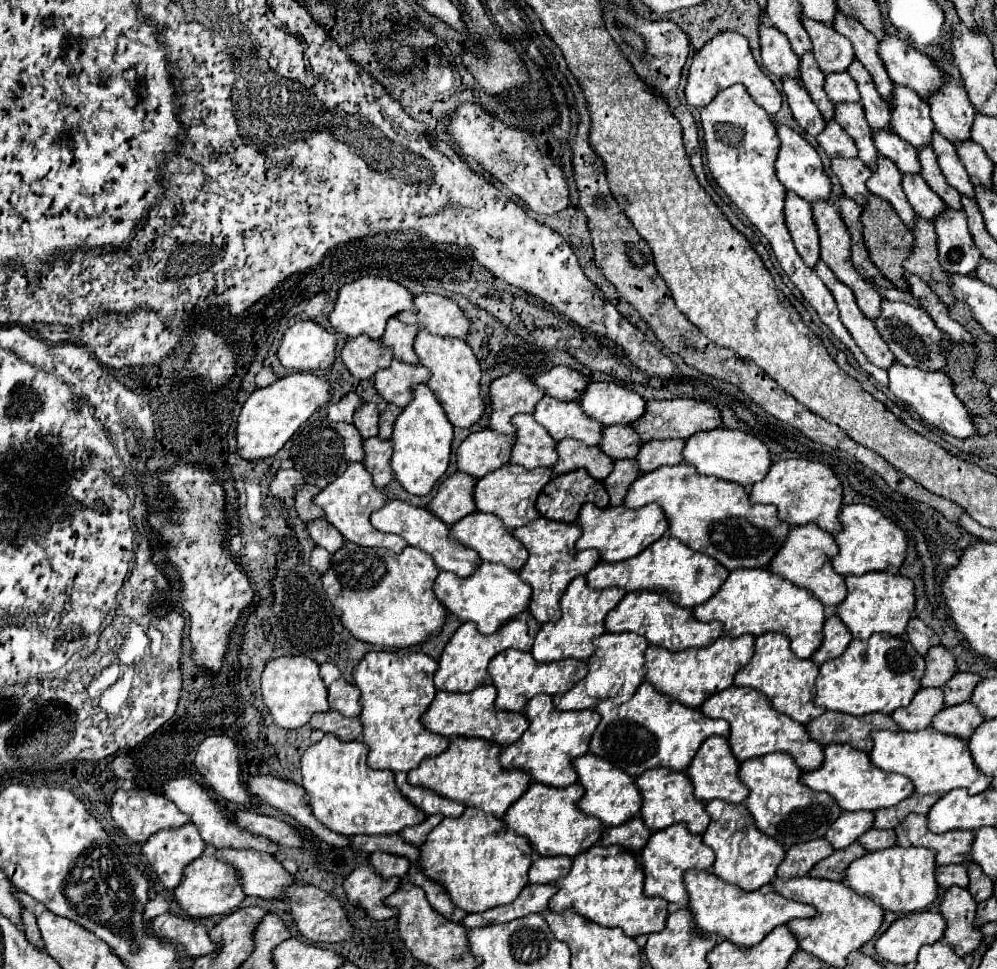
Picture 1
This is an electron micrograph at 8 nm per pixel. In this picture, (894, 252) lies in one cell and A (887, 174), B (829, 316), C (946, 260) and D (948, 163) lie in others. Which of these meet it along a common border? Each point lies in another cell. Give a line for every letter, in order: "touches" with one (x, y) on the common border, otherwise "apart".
A: touches (891, 207)
B: apart
C: apart
D: apart

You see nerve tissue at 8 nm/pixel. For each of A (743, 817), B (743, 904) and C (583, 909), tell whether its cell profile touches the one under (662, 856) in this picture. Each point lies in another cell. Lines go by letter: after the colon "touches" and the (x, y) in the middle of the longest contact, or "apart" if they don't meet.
A: touches (711, 849)
B: touches (685, 886)
C: touches (643, 883)

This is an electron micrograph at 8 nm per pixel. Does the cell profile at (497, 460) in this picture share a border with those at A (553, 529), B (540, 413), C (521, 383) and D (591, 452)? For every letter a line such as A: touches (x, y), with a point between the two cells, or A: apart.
A: apart
B: apart
C: touches (500, 433)
D: apart

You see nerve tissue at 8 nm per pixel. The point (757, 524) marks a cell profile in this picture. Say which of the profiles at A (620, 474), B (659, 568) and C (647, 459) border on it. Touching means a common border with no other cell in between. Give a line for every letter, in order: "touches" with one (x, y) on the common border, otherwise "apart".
A: touches (628, 487)
B: touches (699, 551)
C: touches (661, 465)

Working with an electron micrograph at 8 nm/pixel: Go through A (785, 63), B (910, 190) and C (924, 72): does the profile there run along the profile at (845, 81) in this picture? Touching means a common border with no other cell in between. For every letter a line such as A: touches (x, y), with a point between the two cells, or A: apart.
A: apart
B: apart
C: apart

